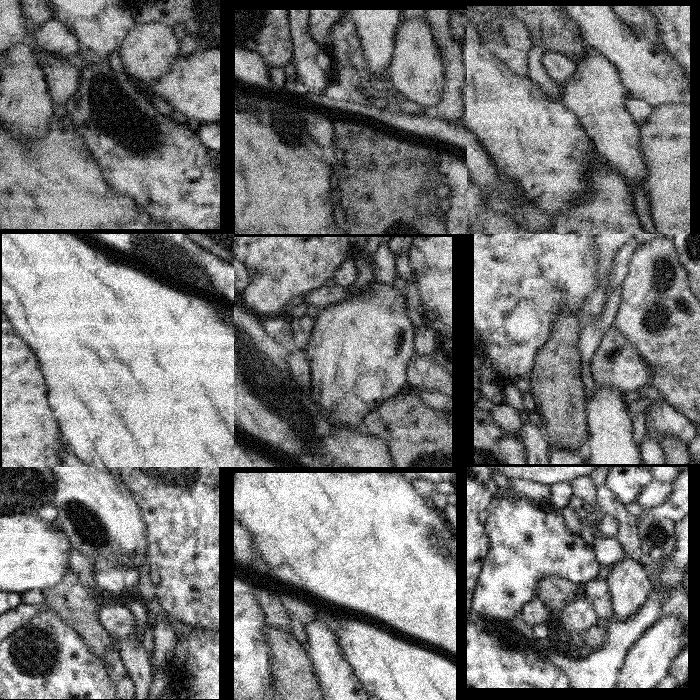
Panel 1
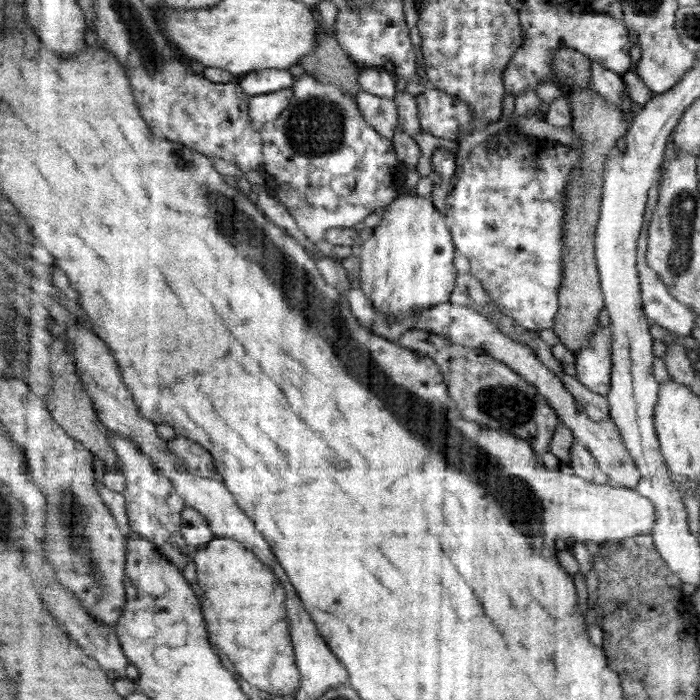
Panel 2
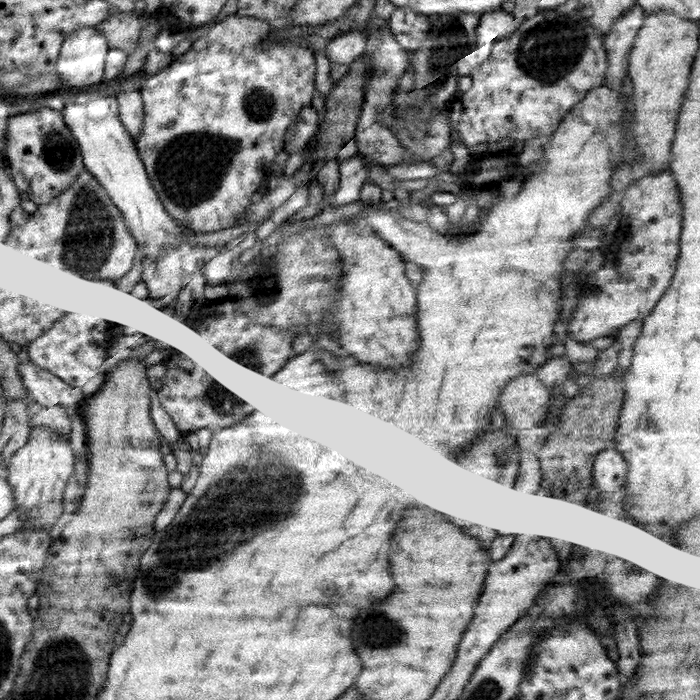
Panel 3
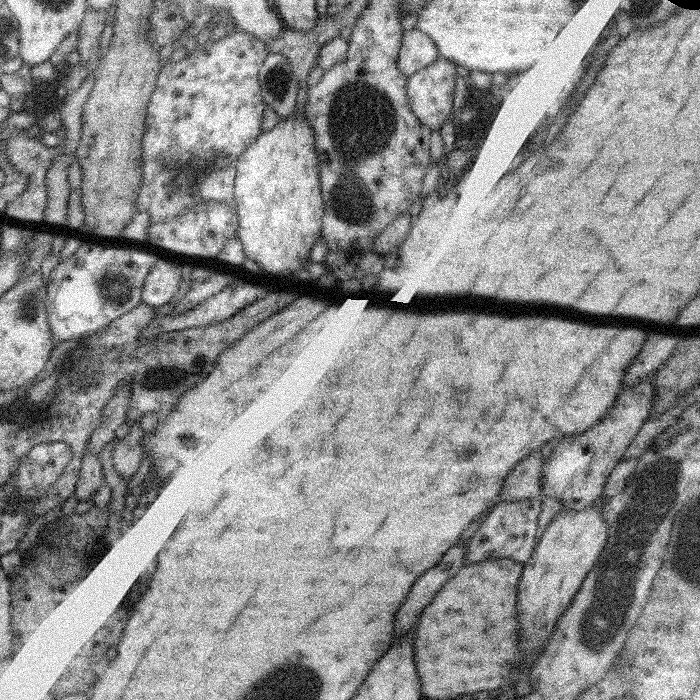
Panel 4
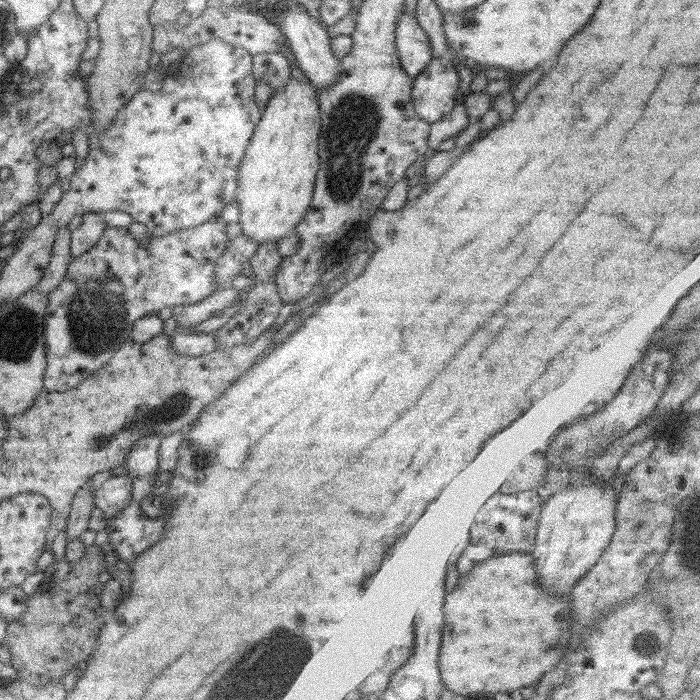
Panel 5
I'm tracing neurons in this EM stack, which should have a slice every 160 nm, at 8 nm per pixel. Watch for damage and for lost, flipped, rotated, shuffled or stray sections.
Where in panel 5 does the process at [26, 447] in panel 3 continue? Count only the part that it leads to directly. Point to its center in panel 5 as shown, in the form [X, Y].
[0, 352]

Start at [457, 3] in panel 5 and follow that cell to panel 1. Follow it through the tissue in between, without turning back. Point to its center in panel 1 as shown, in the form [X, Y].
[150, 50]

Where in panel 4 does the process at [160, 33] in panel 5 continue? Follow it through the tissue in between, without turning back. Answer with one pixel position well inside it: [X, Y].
[299, 49]

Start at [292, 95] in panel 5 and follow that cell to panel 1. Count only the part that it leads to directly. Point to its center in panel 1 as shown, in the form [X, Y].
[360, 354]

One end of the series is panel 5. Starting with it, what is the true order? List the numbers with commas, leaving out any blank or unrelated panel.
5, 4, 2, 1, 3

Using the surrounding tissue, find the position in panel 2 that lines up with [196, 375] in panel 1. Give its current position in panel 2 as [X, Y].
[446, 575]

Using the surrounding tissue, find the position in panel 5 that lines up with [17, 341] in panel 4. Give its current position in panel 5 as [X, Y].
[11, 381]

